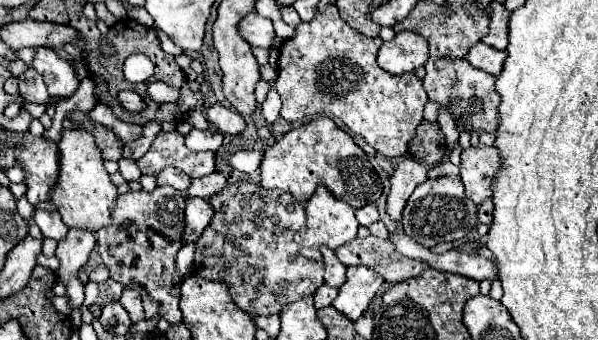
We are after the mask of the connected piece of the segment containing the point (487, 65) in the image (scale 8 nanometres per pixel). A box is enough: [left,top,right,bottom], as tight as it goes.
[466,42,506,76]

